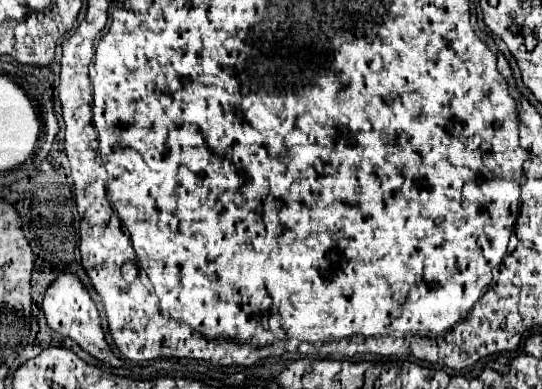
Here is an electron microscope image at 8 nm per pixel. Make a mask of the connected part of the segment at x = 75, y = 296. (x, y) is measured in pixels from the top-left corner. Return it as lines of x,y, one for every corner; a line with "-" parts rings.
60,272
56,276
56,280
50,284
50,288
44,294
42,310
44,310
46,322
48,322
48,326
52,330
56,330
62,336
72,338
80,348
84,348
86,352
90,352
100,362
106,362
110,366
122,366
122,360
116,358
116,354
112,352
110,344
106,342
98,308
96,308
94,300
90,298
88,290
84,288
84,284
80,282
80,278
76,274
72,274
72,272

